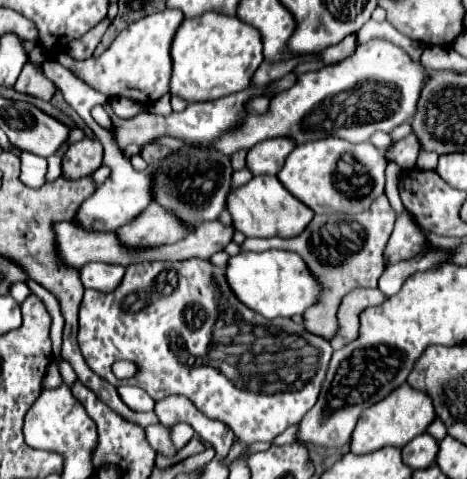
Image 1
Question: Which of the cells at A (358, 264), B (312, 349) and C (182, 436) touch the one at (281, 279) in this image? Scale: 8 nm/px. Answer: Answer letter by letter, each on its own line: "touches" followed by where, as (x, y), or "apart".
A: touches (302, 260)
B: touches (247, 306)
C: apart

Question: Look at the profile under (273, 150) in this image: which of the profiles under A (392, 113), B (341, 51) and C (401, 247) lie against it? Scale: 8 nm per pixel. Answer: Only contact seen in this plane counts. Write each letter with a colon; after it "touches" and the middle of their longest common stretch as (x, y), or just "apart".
A: touches (272, 137)
B: apart
C: apart

